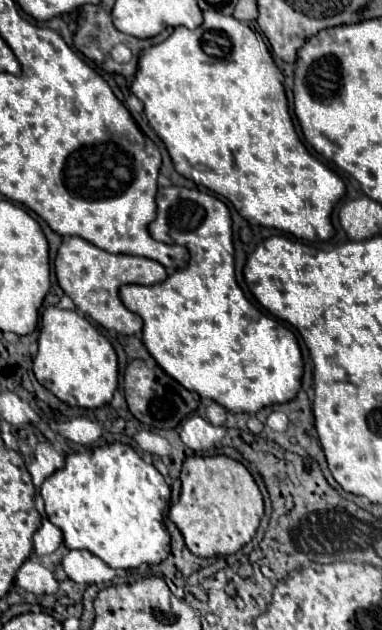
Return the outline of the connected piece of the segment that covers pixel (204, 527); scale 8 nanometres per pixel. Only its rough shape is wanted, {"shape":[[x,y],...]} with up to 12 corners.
{"shape":[[188,456],[168,518],[192,554],[234,554],[264,500],[230,456]]}

